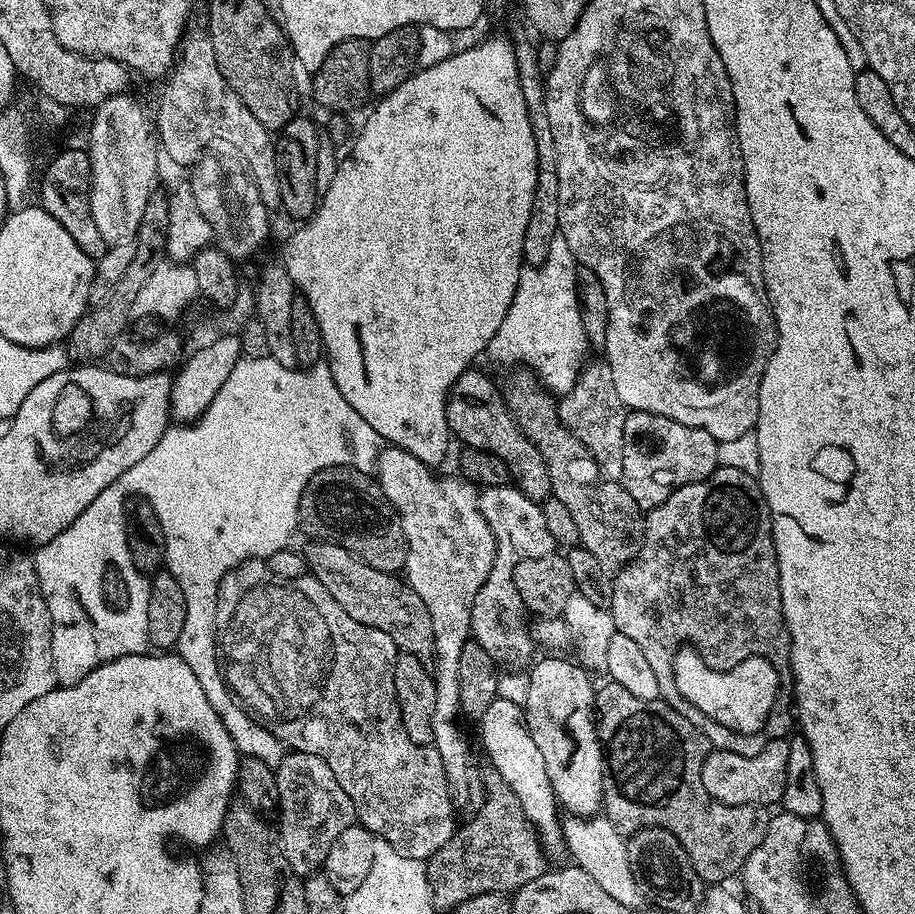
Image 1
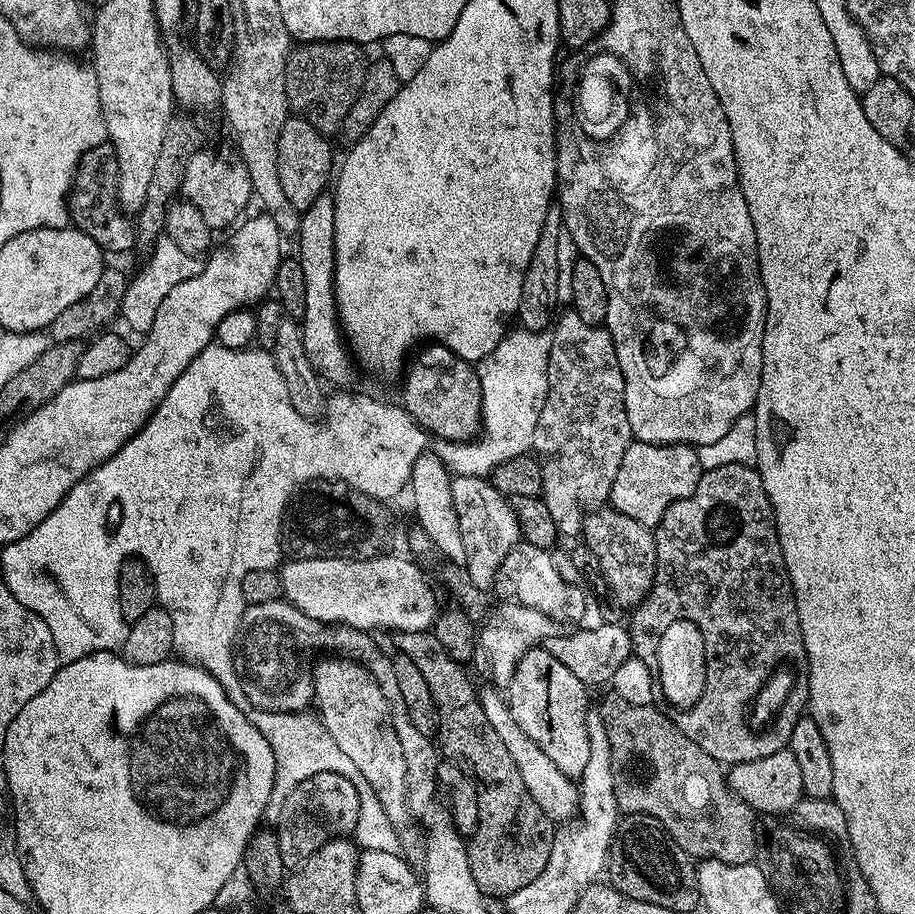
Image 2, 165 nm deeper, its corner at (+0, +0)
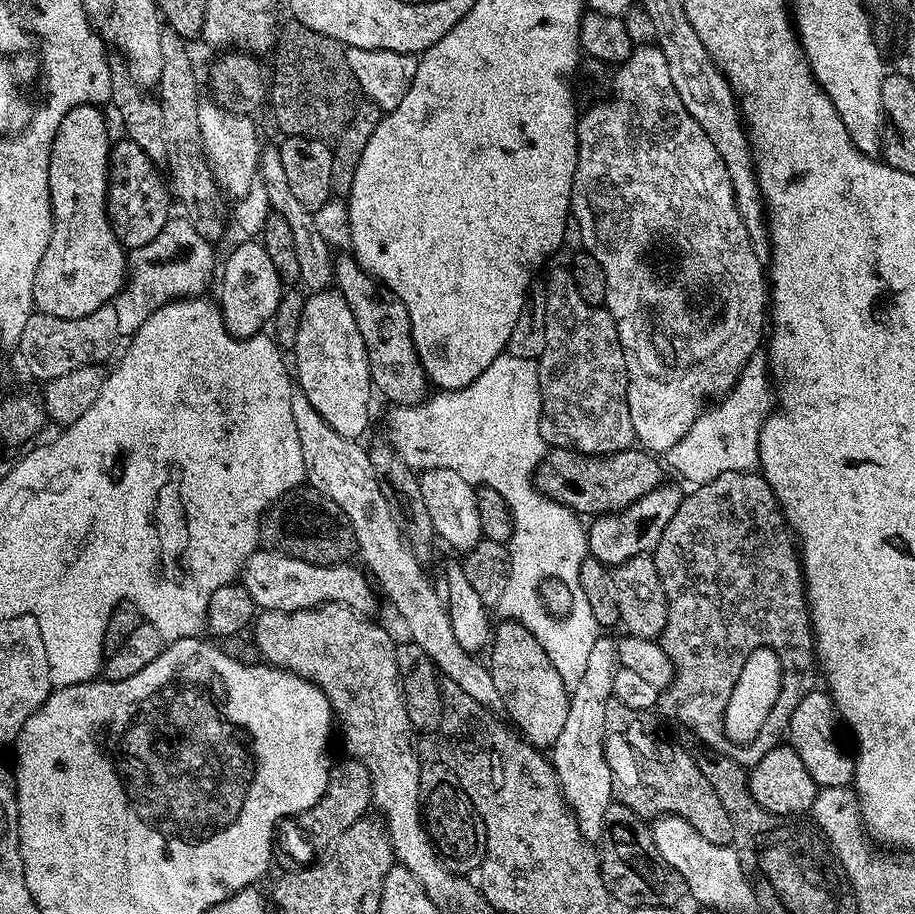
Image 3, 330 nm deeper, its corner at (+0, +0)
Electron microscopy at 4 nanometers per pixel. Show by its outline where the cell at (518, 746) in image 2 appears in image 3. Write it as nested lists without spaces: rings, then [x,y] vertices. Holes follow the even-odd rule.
[[[293,391],[290,411],[294,413],[298,442],[302,442],[307,483],[342,506],[356,535],[358,556],[364,559],[363,567],[381,589],[384,587],[388,591],[389,600],[412,635],[409,636],[411,643],[426,650],[444,680],[466,690],[466,694],[470,694],[470,698],[474,698],[474,702],[482,707],[497,714],[503,713],[502,694],[498,694],[498,686],[494,686],[491,667],[485,661],[483,664],[479,655],[462,650],[458,638],[454,638],[454,626],[450,626],[446,600],[438,596],[433,577],[424,573],[425,565],[412,553],[412,547],[400,531],[400,524],[394,522],[394,514],[390,514],[390,506],[386,498],[382,498],[374,466],[370,466],[367,447],[331,428],[326,418],[322,418],[322,414],[310,406],[310,398],[306,398],[302,391]]]

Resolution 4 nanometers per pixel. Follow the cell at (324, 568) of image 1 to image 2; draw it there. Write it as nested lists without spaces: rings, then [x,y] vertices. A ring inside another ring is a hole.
[[[431,631],[427,632],[398,632],[395,633],[395,651],[399,655],[410,658],[418,670],[422,670],[422,678],[426,678],[430,686],[430,694],[434,694],[434,702],[438,710],[438,752],[443,759],[449,760],[467,780],[471,780],[476,787],[478,798],[478,826],[467,841],[468,861],[470,870],[474,874],[474,882],[479,886],[485,897],[492,898],[501,892],[506,898],[514,890],[522,890],[522,886],[530,886],[534,878],[542,870],[546,870],[546,862],[550,859],[550,850],[554,846],[556,828],[554,821],[530,798],[530,790],[526,790],[526,782],[522,782],[522,774],[518,774],[518,766],[510,759],[506,745],[494,734],[486,710],[482,710],[477,685],[472,685],[470,677],[464,673],[465,665],[459,660],[450,658],[446,654],[446,646],[438,642],[438,638]]]

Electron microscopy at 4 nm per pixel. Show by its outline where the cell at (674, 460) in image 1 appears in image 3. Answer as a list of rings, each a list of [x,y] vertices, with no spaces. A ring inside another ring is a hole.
[[[665,482],[650,490],[650,494],[638,498],[638,502],[634,502],[629,508],[595,517],[586,528],[588,555],[598,558],[598,562],[615,566],[635,556],[651,553],[662,538],[662,530],[670,526],[670,518],[674,518],[681,499],[682,492],[671,482]]]

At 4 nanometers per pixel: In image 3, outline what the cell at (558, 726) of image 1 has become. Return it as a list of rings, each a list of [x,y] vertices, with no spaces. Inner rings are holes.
[[[501,619],[499,623],[495,625],[490,641],[490,667],[494,686],[498,686],[498,694],[502,694],[504,712],[528,743],[541,750],[551,749],[562,734],[562,726],[566,726],[570,689],[564,685],[562,678],[558,678],[554,662],[550,662],[538,638],[534,638],[526,626],[517,620]]]

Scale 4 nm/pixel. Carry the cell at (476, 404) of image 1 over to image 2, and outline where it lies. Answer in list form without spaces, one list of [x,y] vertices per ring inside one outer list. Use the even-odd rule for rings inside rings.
[[[428,342],[423,348],[424,352],[417,351],[411,357],[403,373],[404,389],[400,392],[401,398],[399,397],[402,406],[425,432],[435,439],[437,436],[437,441],[473,439],[482,424],[480,379],[476,376],[475,367],[458,354],[454,354],[444,344]]]

